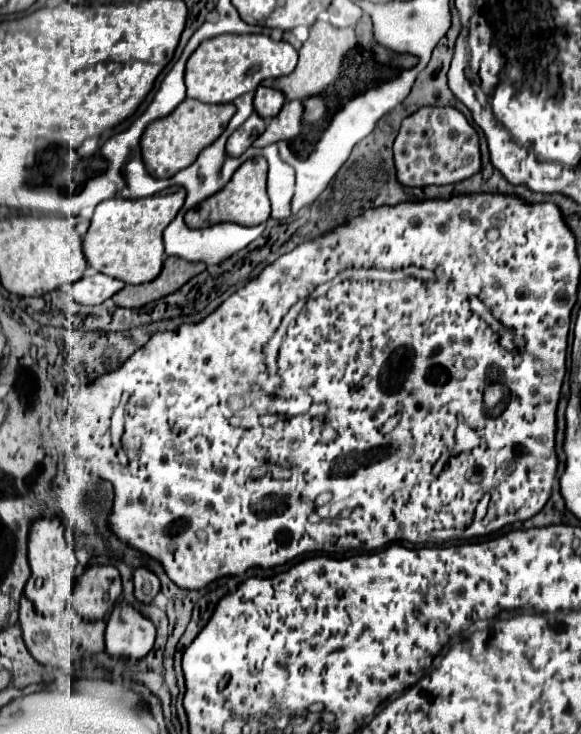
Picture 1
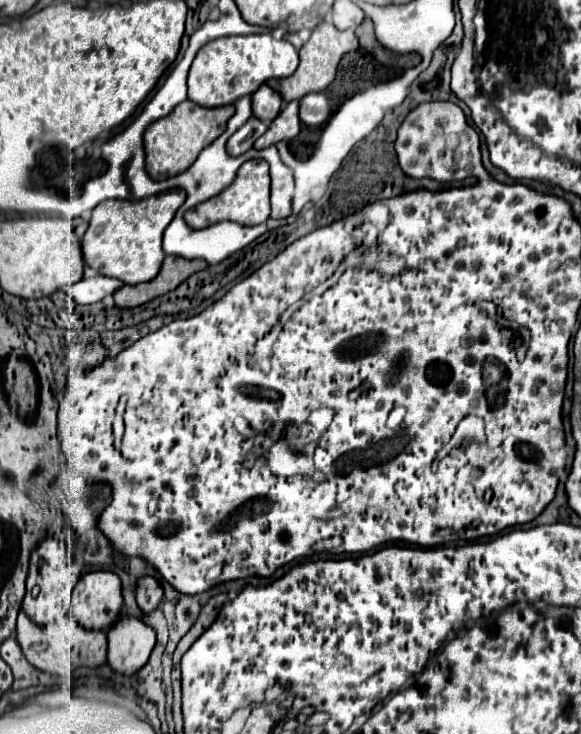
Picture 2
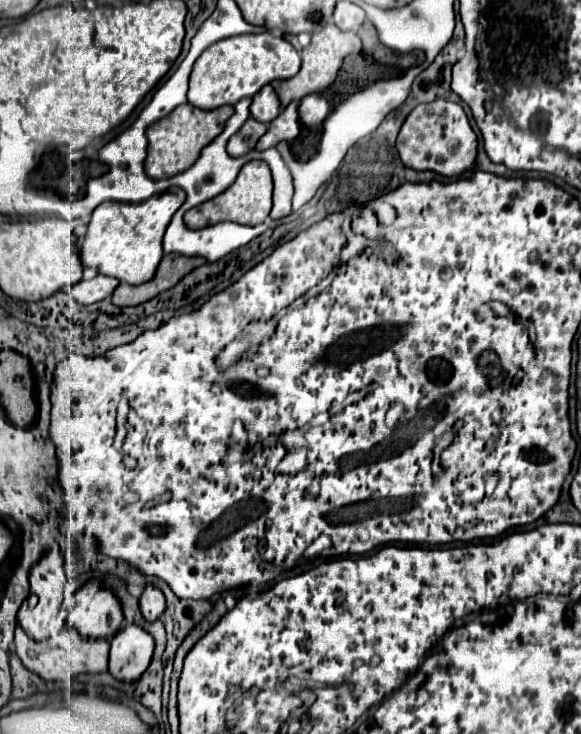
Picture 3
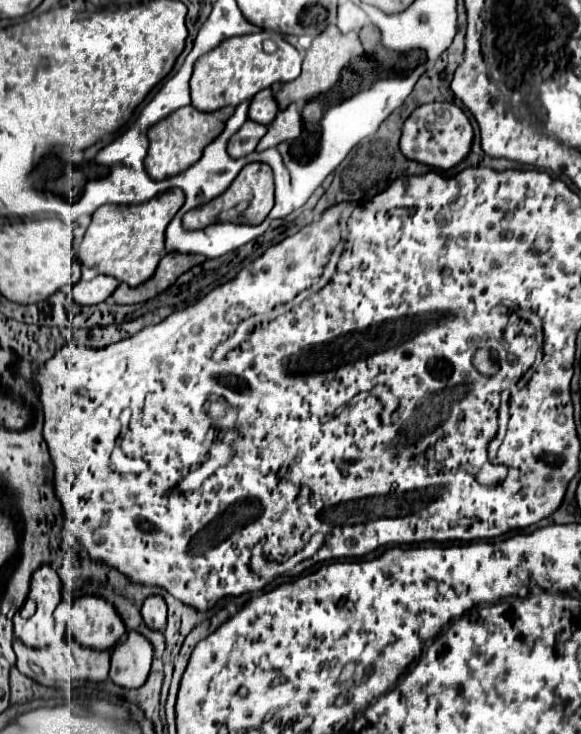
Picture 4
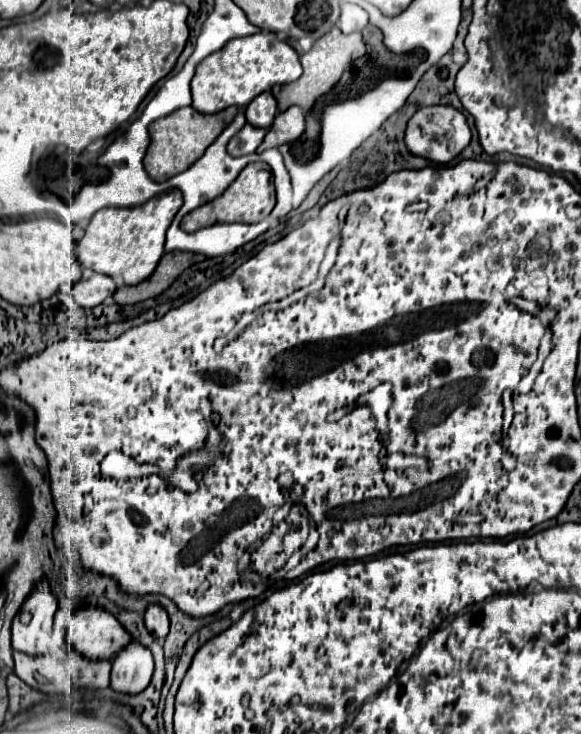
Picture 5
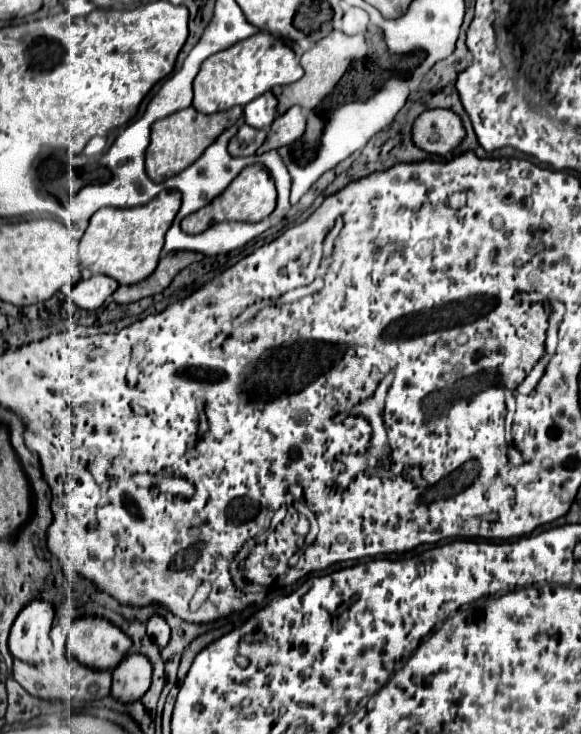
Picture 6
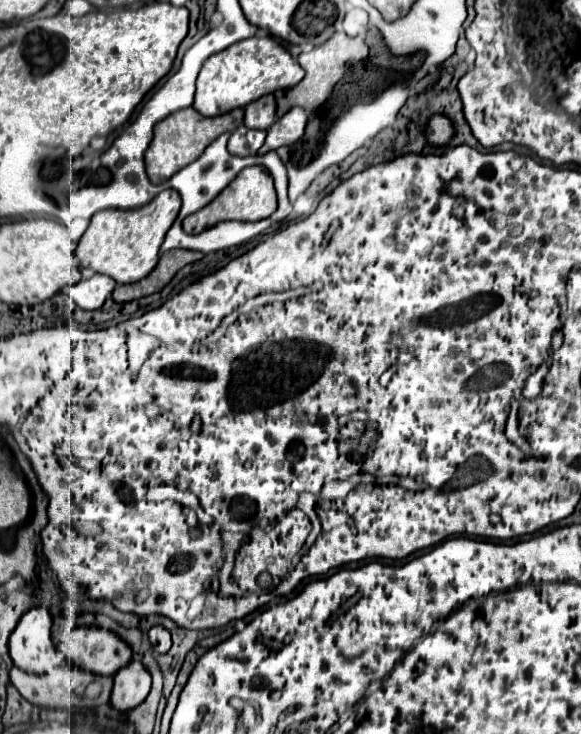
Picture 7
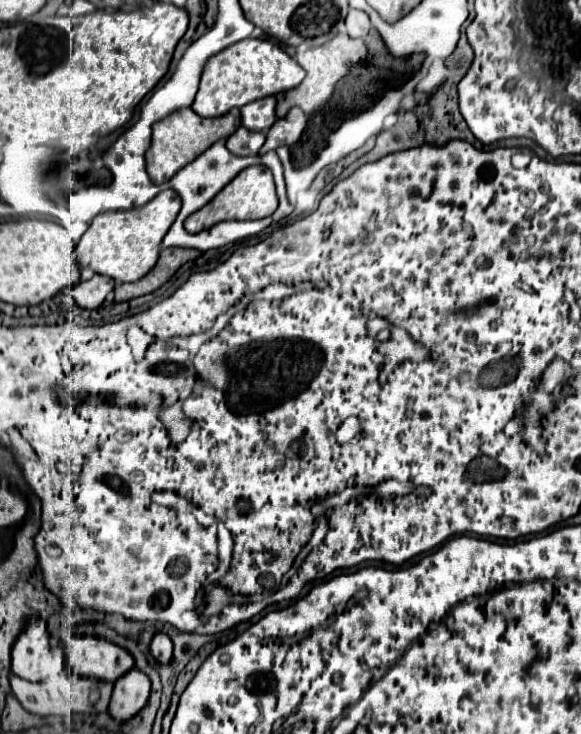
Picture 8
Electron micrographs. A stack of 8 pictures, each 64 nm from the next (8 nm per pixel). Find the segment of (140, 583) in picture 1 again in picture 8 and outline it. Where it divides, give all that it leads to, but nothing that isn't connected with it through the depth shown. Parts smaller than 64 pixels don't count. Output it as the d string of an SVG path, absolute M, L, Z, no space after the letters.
M156 632L154 638L152 638L152 644L150 644L150 652L158 662L162 662L162 664L170 662L170 658L172 658L172 640L170 640L170 636L164 634L164 632Z

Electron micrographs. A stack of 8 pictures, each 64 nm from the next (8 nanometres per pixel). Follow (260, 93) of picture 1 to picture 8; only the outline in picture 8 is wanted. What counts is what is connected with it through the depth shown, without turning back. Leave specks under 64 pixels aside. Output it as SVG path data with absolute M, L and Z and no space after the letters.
M262 98L262 102L250 102L250 106L242 106L242 124L248 130L266 132L276 122L276 98Z

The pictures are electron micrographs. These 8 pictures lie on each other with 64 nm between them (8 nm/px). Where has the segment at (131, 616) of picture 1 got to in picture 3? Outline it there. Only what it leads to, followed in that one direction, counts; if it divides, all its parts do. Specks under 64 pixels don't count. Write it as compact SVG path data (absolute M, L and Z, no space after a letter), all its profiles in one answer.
M136 624L122 626L110 640L110 674L132 682L148 668L154 652L154 638Z

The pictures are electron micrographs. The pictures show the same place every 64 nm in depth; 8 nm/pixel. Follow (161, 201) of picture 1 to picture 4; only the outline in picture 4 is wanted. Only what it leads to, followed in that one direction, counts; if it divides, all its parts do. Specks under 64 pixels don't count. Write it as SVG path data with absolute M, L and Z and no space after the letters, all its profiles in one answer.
M164 192L160 196L154 196L152 200L144 204L130 204L130 206L114 206L104 204L100 206L92 222L86 230L86 236L78 248L78 260L94 268L98 274L114 276L118 282L126 282L128 286L138 286L146 282L164 252L164 230L174 218L174 214L184 204L184 192Z

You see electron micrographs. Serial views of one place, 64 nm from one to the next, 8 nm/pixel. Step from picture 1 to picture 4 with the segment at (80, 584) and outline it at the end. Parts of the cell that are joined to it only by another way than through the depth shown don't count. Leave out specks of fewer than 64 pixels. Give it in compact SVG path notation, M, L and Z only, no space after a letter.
M102 596L76 598L68 624L70 638L76 644L92 646L96 650L110 650L126 634L120 614Z

